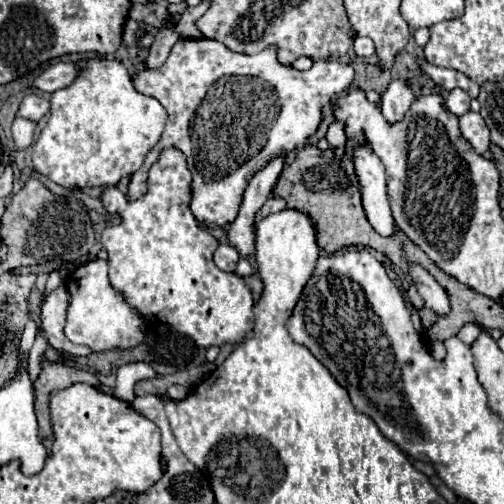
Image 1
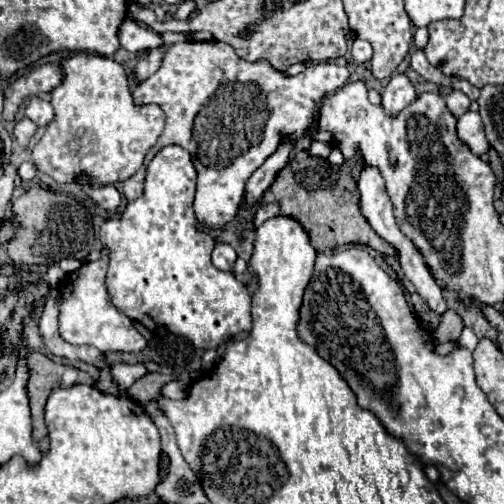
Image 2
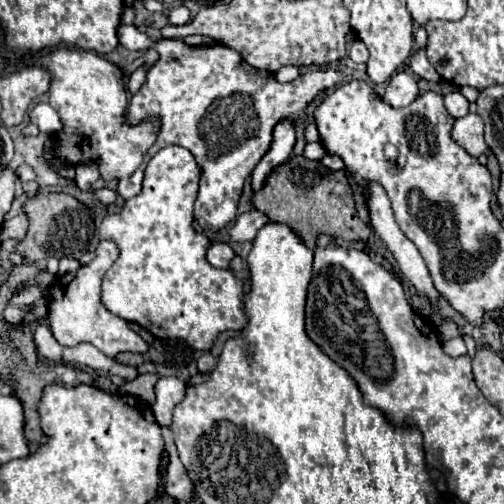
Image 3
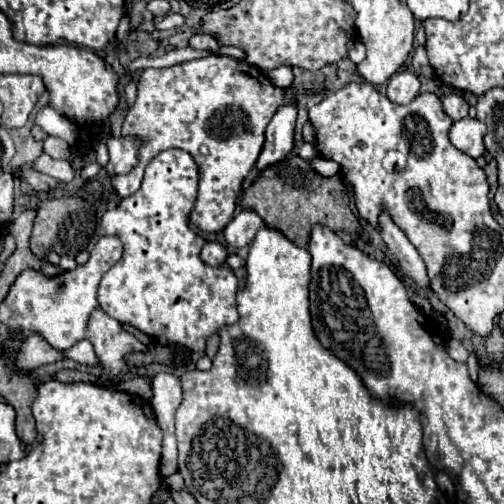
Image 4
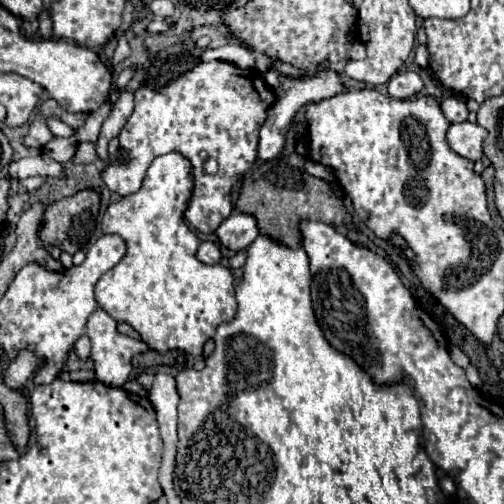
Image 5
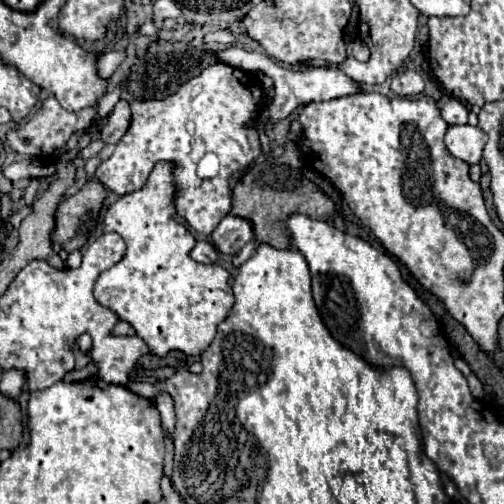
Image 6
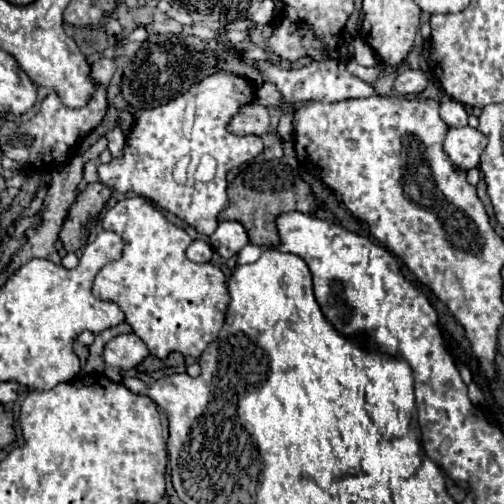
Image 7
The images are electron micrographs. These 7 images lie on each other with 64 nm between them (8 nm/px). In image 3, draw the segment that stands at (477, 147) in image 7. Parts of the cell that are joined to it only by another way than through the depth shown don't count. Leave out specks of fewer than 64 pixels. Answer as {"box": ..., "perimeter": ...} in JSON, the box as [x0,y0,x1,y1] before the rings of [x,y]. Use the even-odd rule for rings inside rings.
{"box":[452,114,488,158],"perimeter":[[[468,114],[464,118],[458,118],[452,128],[452,138],[474,158],[488,152],[488,146],[484,142],[484,122],[478,114]]]}

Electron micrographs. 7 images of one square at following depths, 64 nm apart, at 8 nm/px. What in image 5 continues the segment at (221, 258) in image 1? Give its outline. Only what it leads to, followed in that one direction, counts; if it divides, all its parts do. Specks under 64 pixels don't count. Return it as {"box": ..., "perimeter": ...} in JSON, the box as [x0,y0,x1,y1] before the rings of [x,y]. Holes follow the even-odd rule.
{"box":[196,242,220,264],"perimeter":[[[202,242],[196,252],[196,258],[204,264],[216,264],[220,260],[220,248],[214,242]]]}

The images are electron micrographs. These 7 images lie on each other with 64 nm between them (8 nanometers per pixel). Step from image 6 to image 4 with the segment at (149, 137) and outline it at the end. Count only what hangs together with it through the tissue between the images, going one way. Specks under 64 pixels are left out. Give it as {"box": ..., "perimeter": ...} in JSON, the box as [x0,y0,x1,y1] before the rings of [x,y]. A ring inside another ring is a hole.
{"box":[110,56,294,232],"perimeter":[[[210,56],[210,58],[200,58],[192,62],[184,62],[172,68],[162,68],[162,70],[144,70],[138,82],[138,96],[134,106],[128,110],[126,120],[124,120],[124,136],[138,136],[140,148],[138,148],[138,166],[132,168],[128,174],[114,174],[110,178],[110,184],[114,190],[126,198],[134,194],[140,188],[144,168],[148,162],[168,150],[168,148],[180,148],[186,150],[194,162],[198,164],[200,172],[200,182],[198,182],[198,196],[196,204],[190,214],[190,222],[200,228],[202,232],[220,232],[230,220],[232,212],[236,208],[236,198],[240,192],[240,186],[252,166],[256,164],[256,158],[262,150],[264,144],[264,128],[276,108],[280,104],[292,102],[294,90],[292,88],[276,88],[262,72],[256,68],[242,64],[238,60],[226,58],[226,56]]]}

